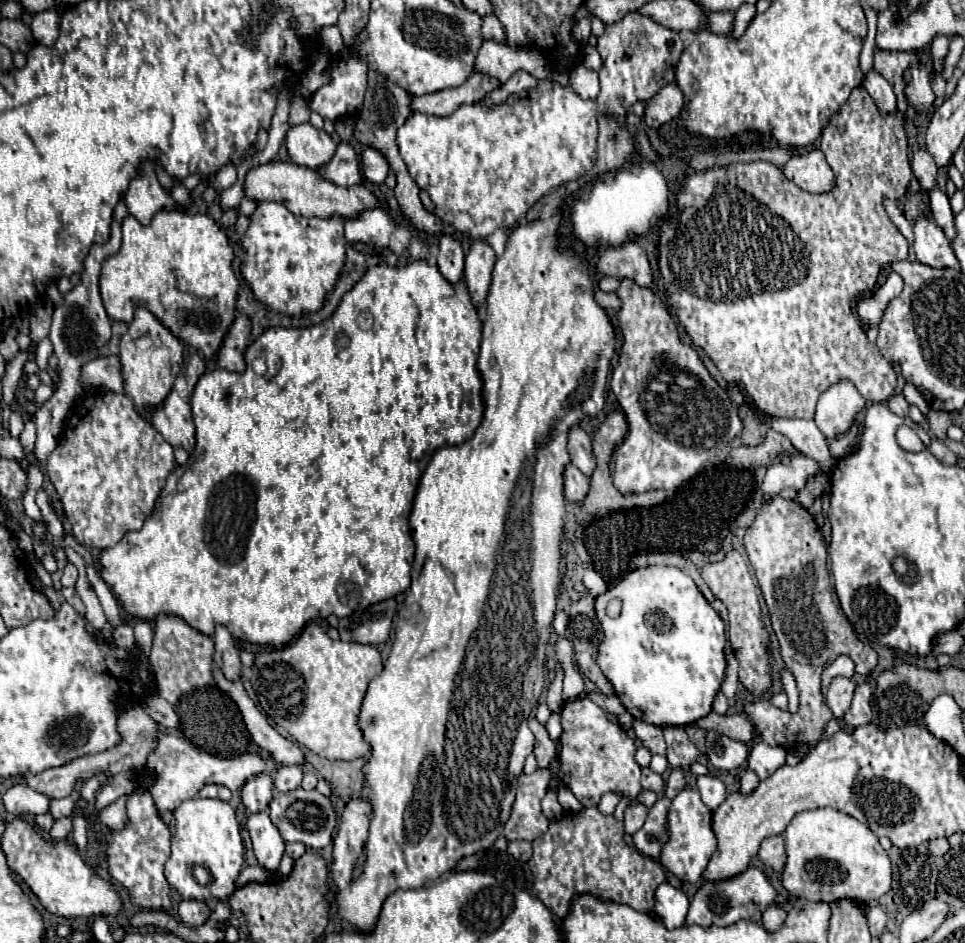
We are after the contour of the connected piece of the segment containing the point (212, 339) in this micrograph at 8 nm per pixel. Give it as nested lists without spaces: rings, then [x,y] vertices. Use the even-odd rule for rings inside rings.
[[[178,210],[158,212],[150,224],[140,224],[134,216],[122,220],[122,246],[116,254],[102,262],[100,274],[100,296],[110,320],[130,322],[136,306],[146,306],[166,328],[192,348],[204,350],[206,358],[214,358],[222,338],[230,330],[236,314],[238,278],[232,270],[232,246],[228,244],[226,232],[206,214],[184,214]]]

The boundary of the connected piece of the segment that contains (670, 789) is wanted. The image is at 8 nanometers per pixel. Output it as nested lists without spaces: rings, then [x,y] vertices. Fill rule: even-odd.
[[[672,770],[668,782],[666,782],[666,798],[674,798],[680,790],[684,790],[686,786],[686,780],[684,780],[684,774],[680,770]]]

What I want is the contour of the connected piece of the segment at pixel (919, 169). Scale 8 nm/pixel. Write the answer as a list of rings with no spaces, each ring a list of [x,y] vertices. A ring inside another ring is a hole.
[[[918,150],[912,158],[912,172],[920,182],[922,190],[932,190],[936,186],[938,178],[938,166],[934,158],[928,154],[928,150]]]

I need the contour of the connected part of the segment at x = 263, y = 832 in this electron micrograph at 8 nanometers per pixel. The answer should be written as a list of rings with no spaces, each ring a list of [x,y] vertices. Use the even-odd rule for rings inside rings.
[[[268,812],[250,814],[246,828],[252,840],[252,848],[258,864],[268,870],[276,870],[284,856],[284,840],[278,828],[272,824]]]

